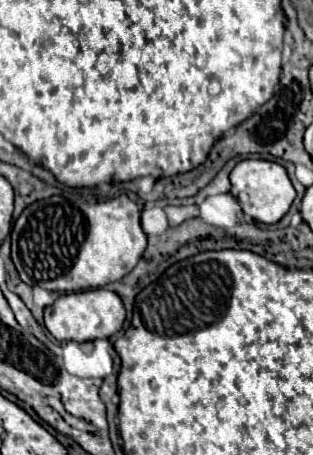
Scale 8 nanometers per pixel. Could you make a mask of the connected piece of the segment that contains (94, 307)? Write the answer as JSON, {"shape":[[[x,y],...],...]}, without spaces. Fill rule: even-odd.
{"shape":[[[89,289],[89,291],[79,291],[79,293],[65,293],[65,295],[59,295],[53,305],[45,307],[45,327],[57,341],[83,343],[83,341],[95,341],[95,339],[109,339],[123,327],[123,321],[125,321],[123,301],[117,293],[109,289]]]}

